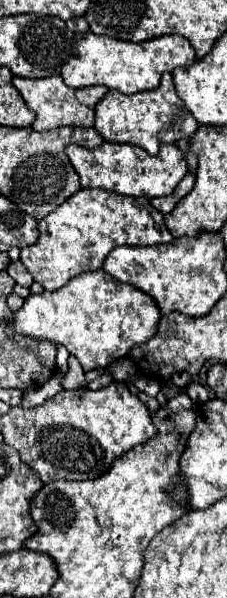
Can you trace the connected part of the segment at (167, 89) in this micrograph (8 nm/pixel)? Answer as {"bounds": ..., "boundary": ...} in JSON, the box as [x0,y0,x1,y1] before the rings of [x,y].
{"bounds":[94,74,198,156],"boundary":[[[164,74],[160,86],[150,92],[138,92],[126,96],[118,90],[108,90],[108,94],[96,106],[94,128],[102,134],[106,142],[134,144],[144,148],[150,156],[156,156],[162,144],[174,144],[180,138],[192,136],[198,124],[176,96],[172,74]]]}

